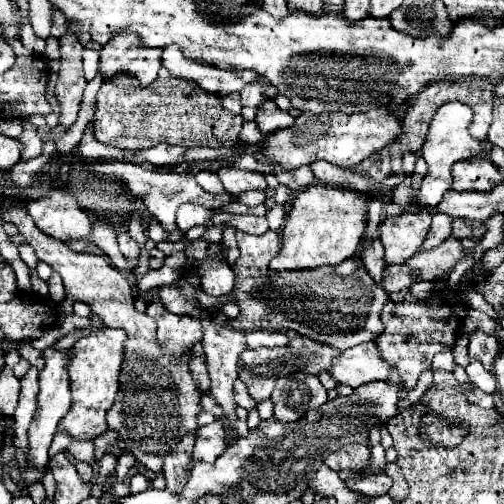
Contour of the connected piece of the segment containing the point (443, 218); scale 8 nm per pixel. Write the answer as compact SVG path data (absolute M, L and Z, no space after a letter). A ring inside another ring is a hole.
M434 214L432 216L432 226L426 234L426 240L422 242L420 250L432 250L436 246L440 246L446 238L450 238L450 224L452 224L452 218L446 216L446 214Z

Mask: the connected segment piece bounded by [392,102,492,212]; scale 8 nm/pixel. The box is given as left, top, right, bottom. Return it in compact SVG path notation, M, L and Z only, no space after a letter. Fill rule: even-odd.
M448 102L444 106L440 106L438 114L434 116L434 120L430 122L430 132L428 132L428 138L422 146L422 158L426 160L428 164L428 174L426 178L422 180L422 186L420 190L414 190L410 186L398 186L392 194L392 200L394 204L406 212L410 204L416 204L420 208L430 208L430 206L436 206L442 196L450 190L452 186L452 176L450 176L450 168L452 164L460 162L460 160L474 160L474 158L482 158L482 156L490 156L492 152L492 144L488 138L484 140L478 140L474 136L470 136L468 132L468 126L472 122L472 108L462 104L462 102Z

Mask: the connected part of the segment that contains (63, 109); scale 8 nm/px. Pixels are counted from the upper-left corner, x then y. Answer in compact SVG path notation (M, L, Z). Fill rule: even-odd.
M70 30L60 39L60 72L56 84L56 100L60 104L60 124L68 130L80 110L82 92L86 88L82 53L83 45Z

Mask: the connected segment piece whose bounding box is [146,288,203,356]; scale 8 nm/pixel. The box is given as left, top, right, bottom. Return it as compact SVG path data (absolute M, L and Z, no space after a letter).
M156 288L148 290L146 298L148 298L146 314L152 316L158 324L158 340L162 352L178 356L182 352L192 351L194 344L203 336L199 322L189 315L167 312L160 302L160 294Z

